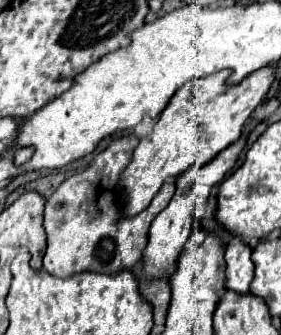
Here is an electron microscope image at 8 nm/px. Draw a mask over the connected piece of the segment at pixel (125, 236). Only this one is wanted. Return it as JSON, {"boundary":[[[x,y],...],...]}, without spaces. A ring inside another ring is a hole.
{"boundary":[[[126,135],[122,139],[116,139],[110,143],[110,147],[106,151],[102,151],[100,155],[96,155],[96,159],[92,161],[92,165],[78,175],[72,175],[70,179],[66,179],[54,193],[52,197],[46,201],[44,207],[44,229],[48,235],[48,249],[44,255],[44,271],[54,275],[54,277],[62,277],[68,279],[74,273],[82,273],[82,271],[94,271],[94,273],[118,273],[124,269],[132,269],[140,257],[142,251],[148,243],[148,229],[150,223],[154,221],[154,217],[168,205],[168,201],[174,195],[174,185],[166,183],[158,195],[152,199],[152,203],[138,215],[124,219],[118,209],[120,209],[120,199],[118,199],[118,177],[124,171],[124,167],[130,163],[132,159],[132,151],[138,145],[138,137],[136,135]]]}

